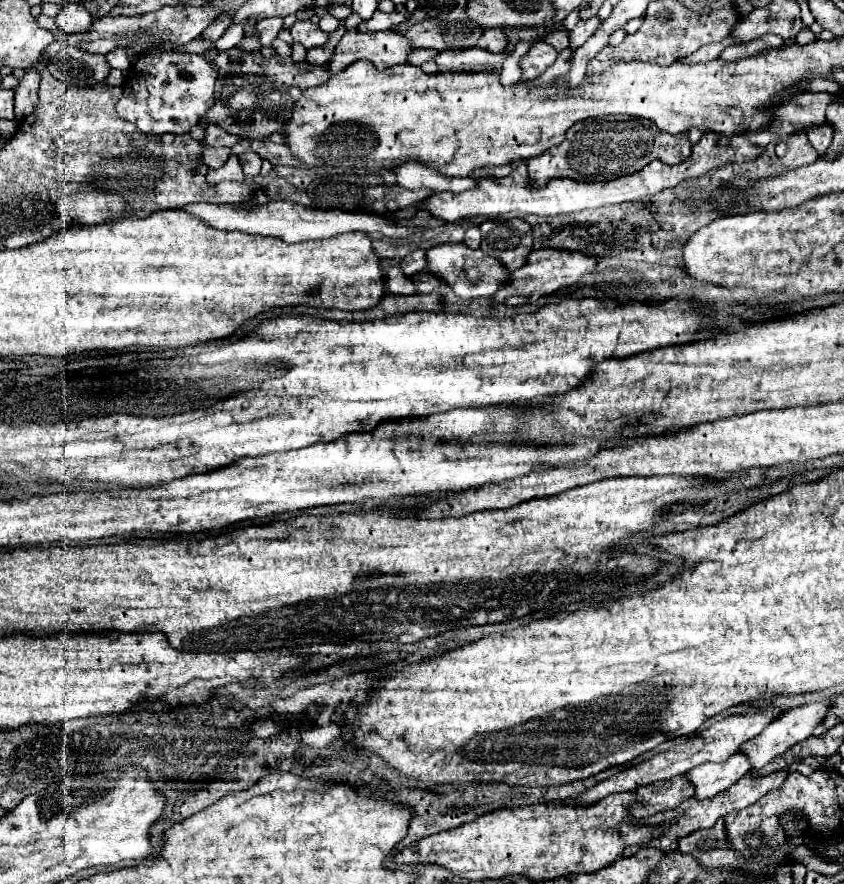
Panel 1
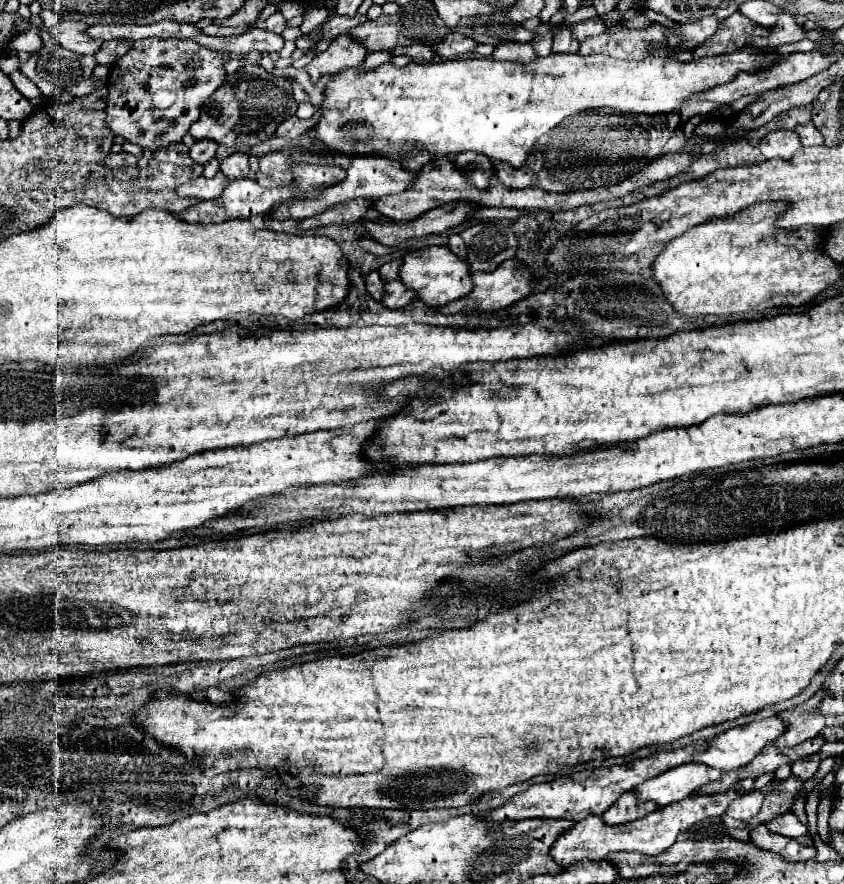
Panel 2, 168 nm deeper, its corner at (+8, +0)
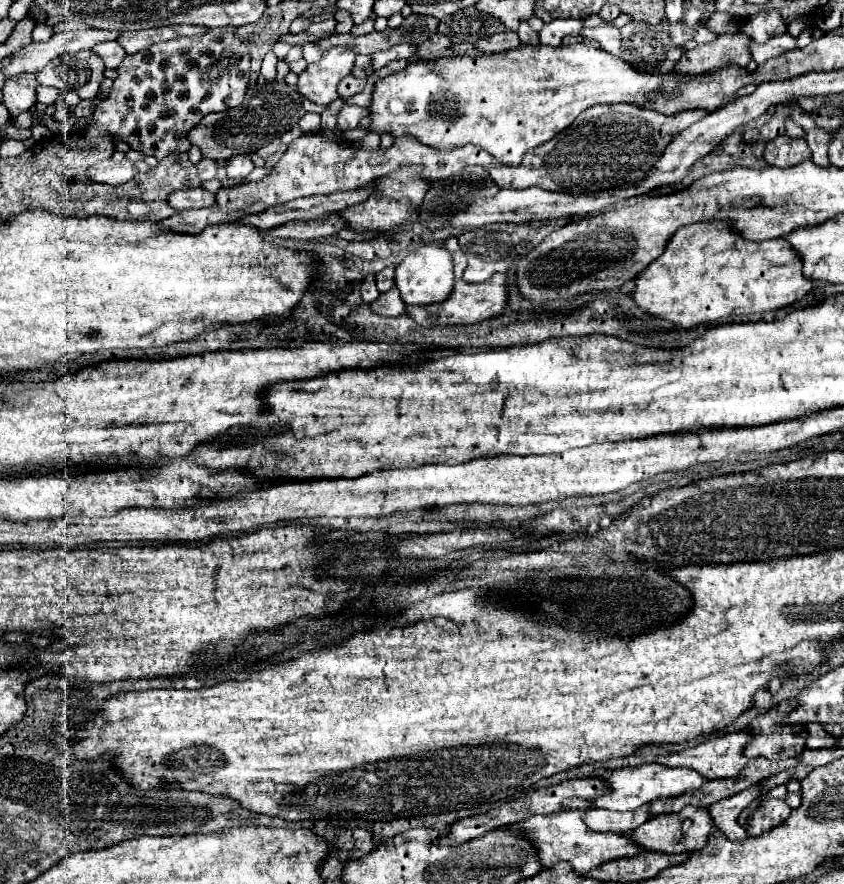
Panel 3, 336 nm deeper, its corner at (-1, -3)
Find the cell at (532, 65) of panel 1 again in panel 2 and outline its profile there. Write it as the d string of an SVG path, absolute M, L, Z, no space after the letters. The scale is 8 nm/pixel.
M506 42L506 46L496 46L494 48L494 60L508 60L508 62L534 62L538 56L530 46L518 44L518 42Z

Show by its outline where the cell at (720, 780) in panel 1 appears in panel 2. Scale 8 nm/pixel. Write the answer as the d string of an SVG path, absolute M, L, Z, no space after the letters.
M690 762L686 766L676 766L658 778L650 778L650 782L642 782L642 786L636 786L636 790L640 800L654 800L658 806L668 806L672 802L690 798L700 786L720 780L722 774L722 770Z

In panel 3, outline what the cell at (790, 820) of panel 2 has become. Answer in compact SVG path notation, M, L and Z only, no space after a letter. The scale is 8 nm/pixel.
M769 797L749 815L747 833L751 837L757 837L757 835L777 827L779 823L783 823L789 817L789 813L791 813L791 807L783 799Z

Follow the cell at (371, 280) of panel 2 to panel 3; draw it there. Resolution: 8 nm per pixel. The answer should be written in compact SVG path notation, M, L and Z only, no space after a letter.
M365 277L361 281L361 299L365 303L373 303L377 297L379 297L379 291L375 287L375 279L373 277Z

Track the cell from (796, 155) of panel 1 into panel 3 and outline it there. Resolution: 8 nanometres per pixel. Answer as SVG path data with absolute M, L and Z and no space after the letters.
M779 135L765 147L767 165L773 167L793 167L801 161L811 159L811 151L807 149L805 139L793 139L789 135Z

